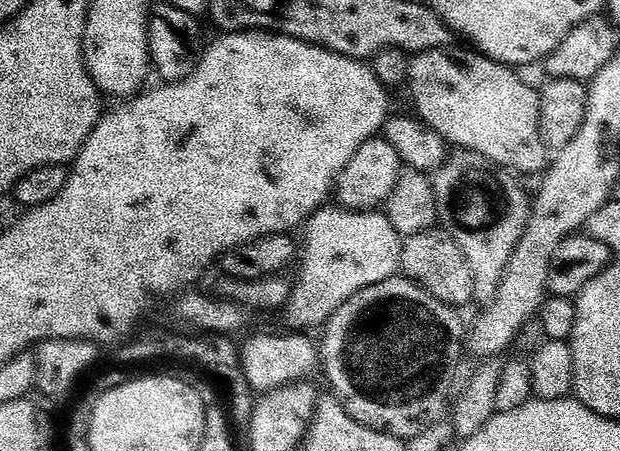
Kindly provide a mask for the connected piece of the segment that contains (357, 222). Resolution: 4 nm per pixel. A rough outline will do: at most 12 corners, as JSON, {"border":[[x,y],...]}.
{"border":[[372,210],[313,212],[282,308],[296,330],[389,279],[398,236]]}

